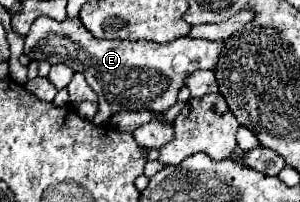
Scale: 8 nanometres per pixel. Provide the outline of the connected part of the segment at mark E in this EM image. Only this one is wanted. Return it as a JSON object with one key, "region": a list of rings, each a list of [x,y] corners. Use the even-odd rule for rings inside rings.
{"region":[[[42,16],[40,20],[34,20],[34,24],[30,26],[30,32],[26,34],[26,46],[24,46],[24,52],[30,60],[38,60],[38,62],[46,60],[50,64],[66,64],[74,72],[84,74],[90,88],[98,94],[98,114],[92,120],[96,124],[108,122],[112,114],[122,112],[122,110],[134,110],[134,112],[150,110],[154,114],[160,114],[160,112],[172,108],[176,104],[178,90],[182,88],[186,76],[196,70],[212,70],[218,62],[220,50],[222,50],[222,42],[190,40],[188,36],[166,42],[166,44],[158,44],[158,42],[150,42],[150,40],[132,42],[132,40],[118,40],[118,38],[116,40],[98,40],[84,28],[80,18],[66,18],[64,22],[56,22],[46,16]]]}

